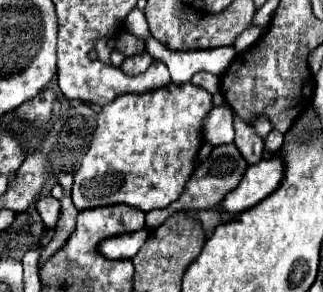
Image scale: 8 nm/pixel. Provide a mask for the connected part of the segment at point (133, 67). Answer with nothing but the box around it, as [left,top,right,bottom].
[120,53,152,75]

